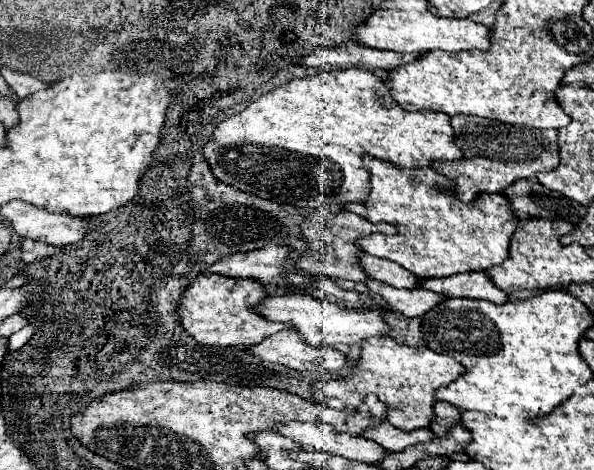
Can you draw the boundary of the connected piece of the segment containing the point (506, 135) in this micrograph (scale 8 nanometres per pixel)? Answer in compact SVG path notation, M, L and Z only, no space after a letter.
M456 115L452 117L452 127L456 131L456 143L464 153L464 159L458 163L442 163L442 167L434 167L438 173L446 175L448 179L454 179L458 197L464 203L472 203L480 193L498 193L504 195L504 191L516 183L516 179L536 179L538 173L544 171L554 171L560 165L560 145L558 145L558 131L556 129L546 129L538 131L532 127L514 127L506 123L494 123L488 119L478 119L478 117L462 117Z

